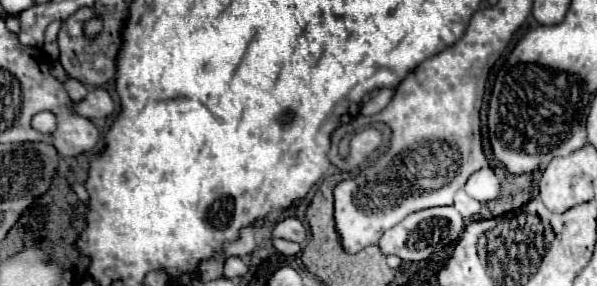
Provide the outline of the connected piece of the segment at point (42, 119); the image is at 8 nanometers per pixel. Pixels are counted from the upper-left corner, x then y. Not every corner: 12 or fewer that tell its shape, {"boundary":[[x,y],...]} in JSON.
{"boundary":[[52,111],[32,117],[32,127],[40,133],[52,133],[58,119]]}

